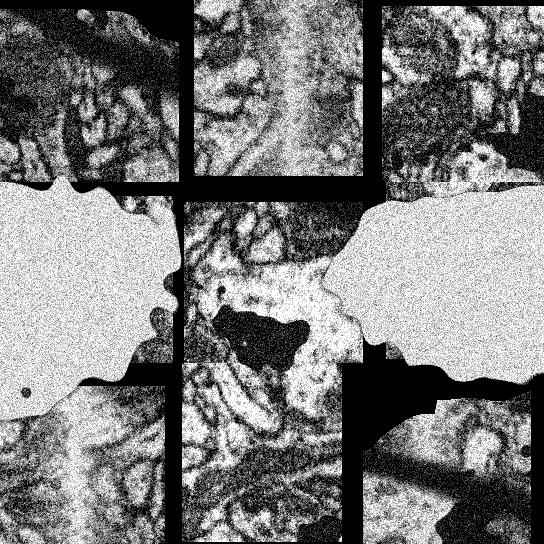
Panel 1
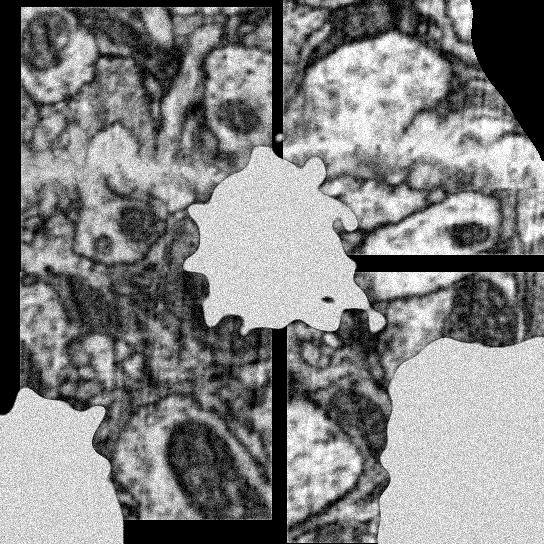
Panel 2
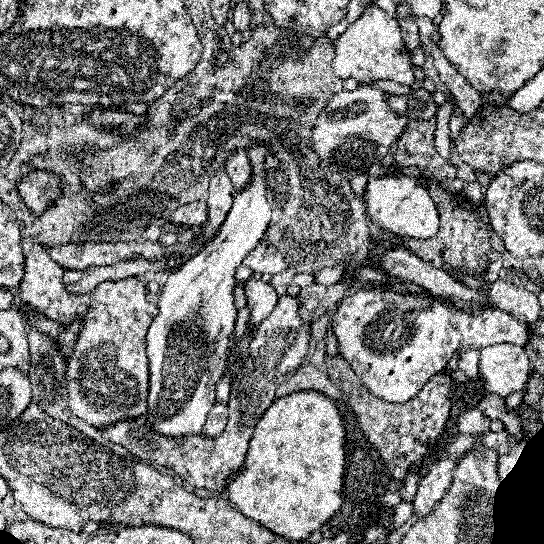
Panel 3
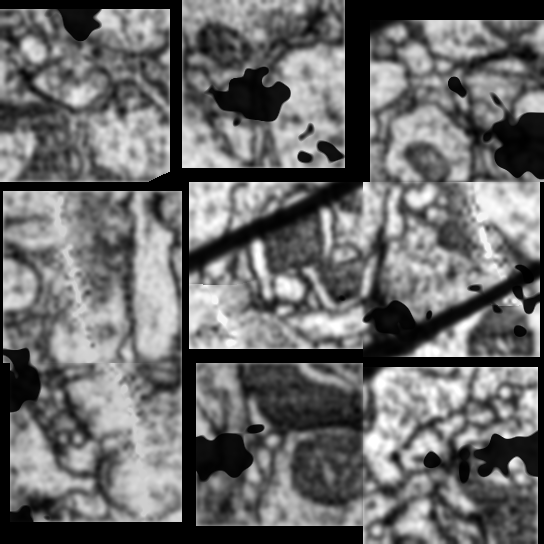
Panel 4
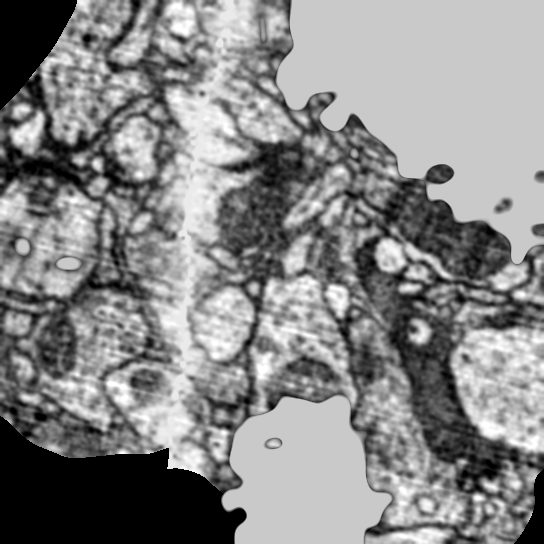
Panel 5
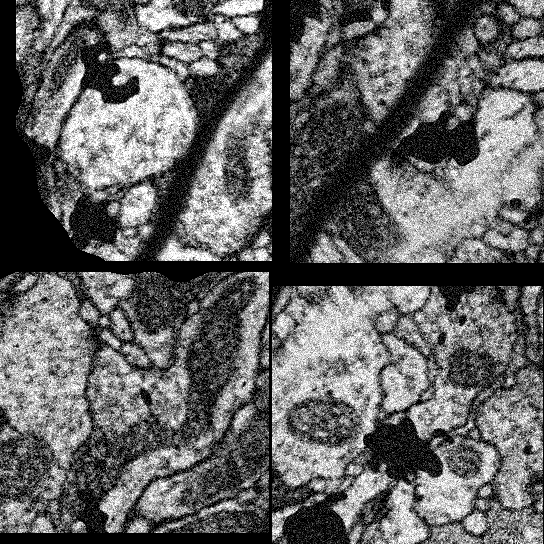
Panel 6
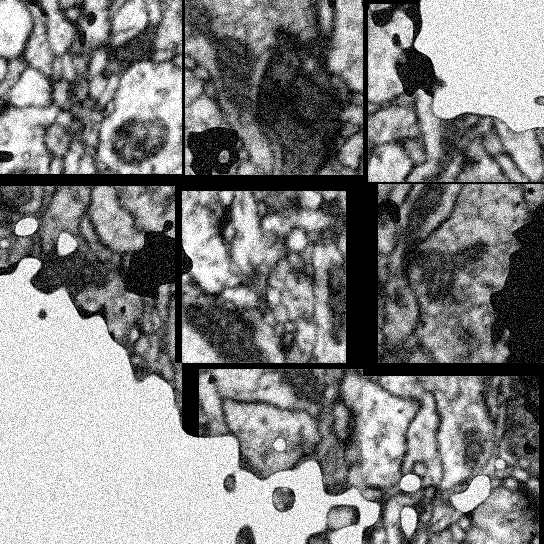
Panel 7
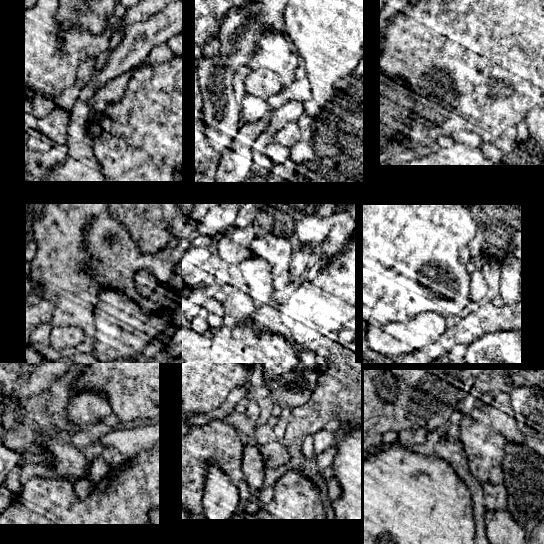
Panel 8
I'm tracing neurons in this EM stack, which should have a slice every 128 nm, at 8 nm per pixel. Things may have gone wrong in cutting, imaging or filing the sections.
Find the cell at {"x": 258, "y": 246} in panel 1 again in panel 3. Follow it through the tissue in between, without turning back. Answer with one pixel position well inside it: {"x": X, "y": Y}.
{"x": 194, "y": 213}

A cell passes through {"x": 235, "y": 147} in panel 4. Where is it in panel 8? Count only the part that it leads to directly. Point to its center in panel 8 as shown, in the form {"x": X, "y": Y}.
{"x": 500, "y": 530}

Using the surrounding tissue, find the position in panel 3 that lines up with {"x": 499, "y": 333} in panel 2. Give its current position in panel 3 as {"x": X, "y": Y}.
{"x": 78, "y": 395}

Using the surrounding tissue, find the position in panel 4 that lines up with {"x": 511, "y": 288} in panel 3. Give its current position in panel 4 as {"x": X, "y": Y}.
{"x": 423, "y": 71}

